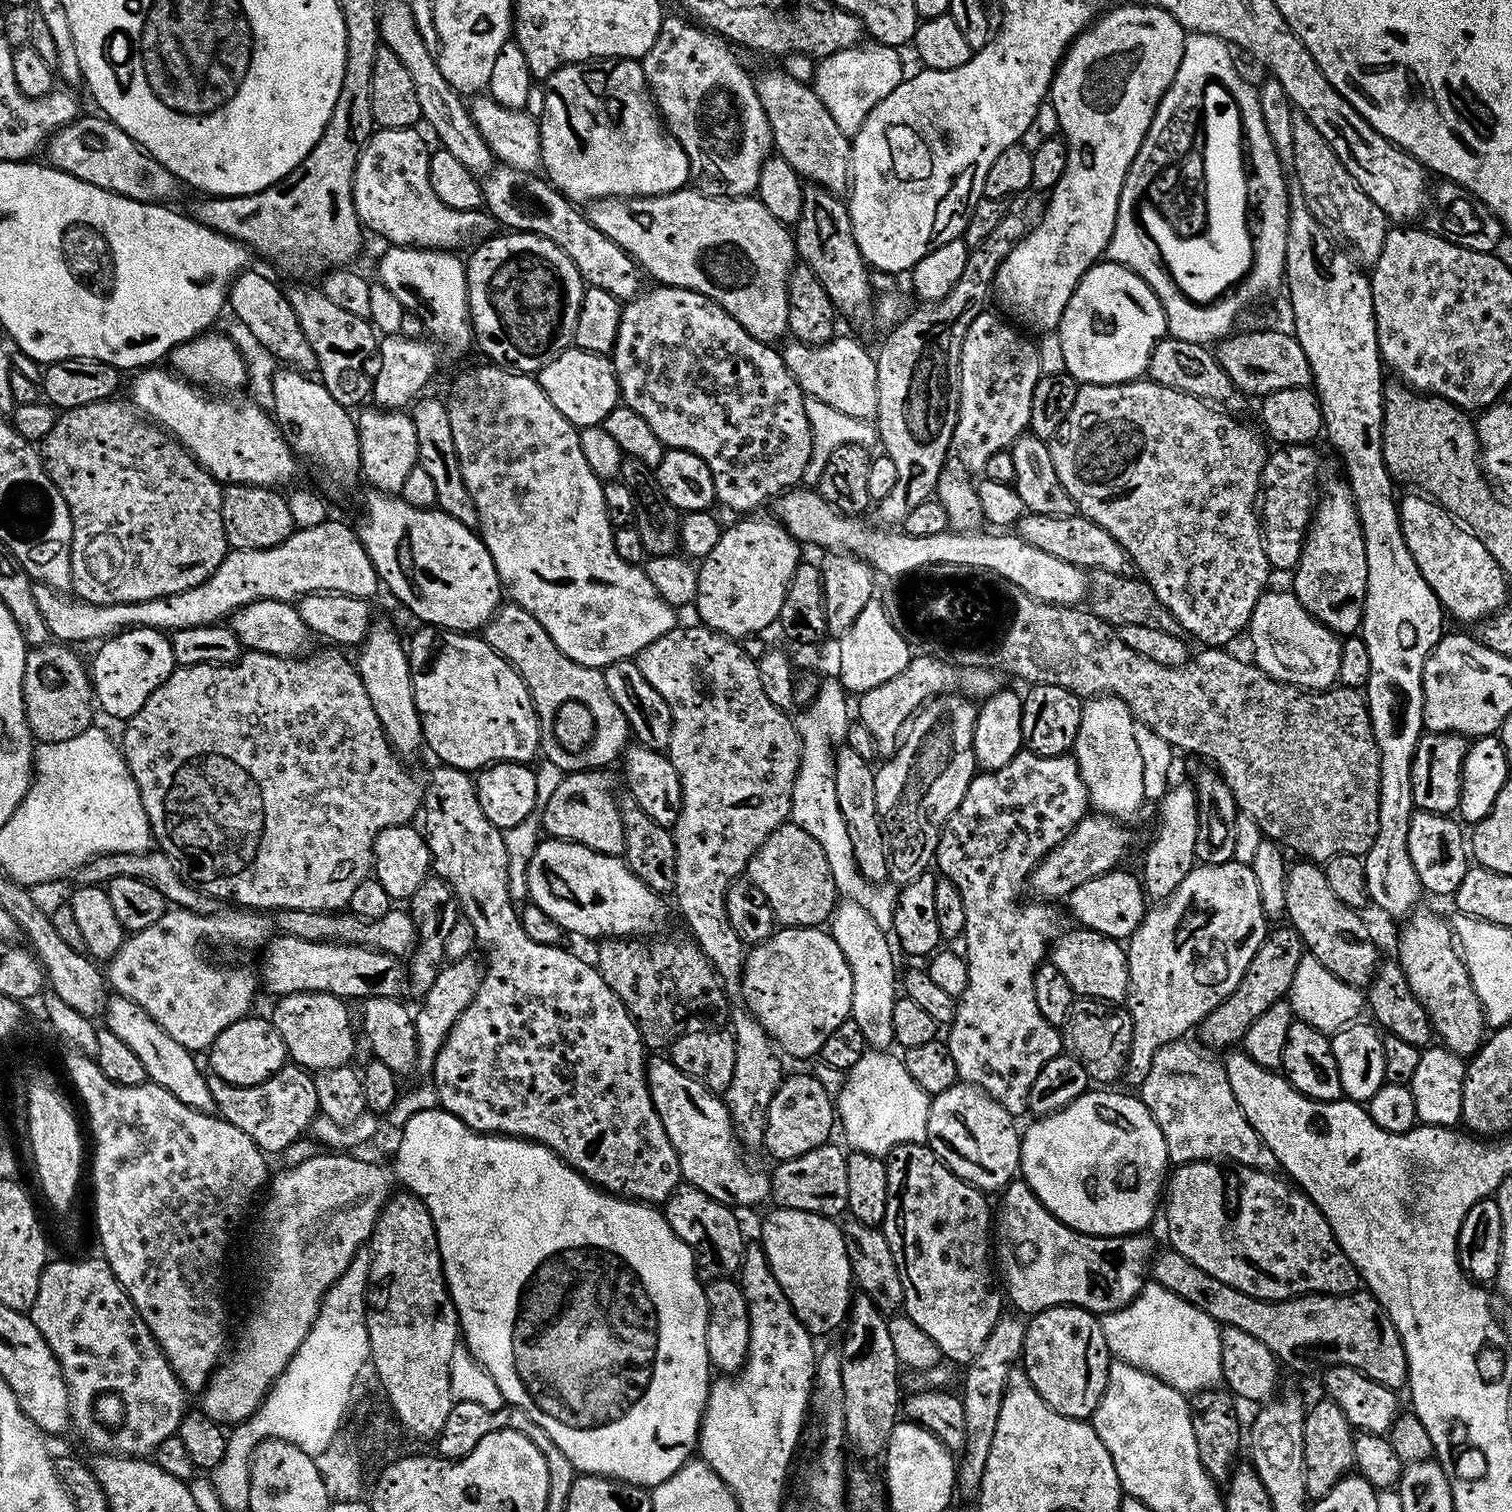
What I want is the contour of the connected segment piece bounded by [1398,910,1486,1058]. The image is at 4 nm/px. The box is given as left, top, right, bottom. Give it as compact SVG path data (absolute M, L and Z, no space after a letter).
M1419 910L1412 913L1399 933L1398 962L1413 994L1428 1012L1435 1037L1442 1041L1443 1047L1449 1052L1471 1057L1485 1043L1486 1013L1472 989L1451 927L1447 923L1443 924L1434 913Z

